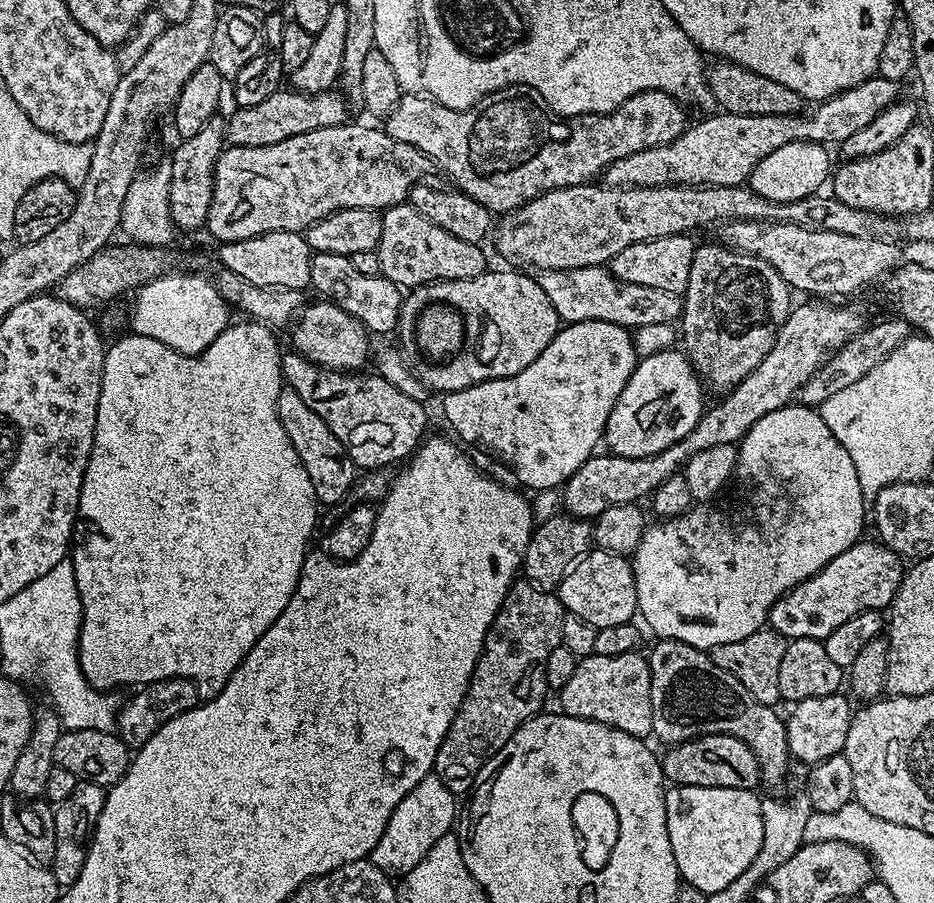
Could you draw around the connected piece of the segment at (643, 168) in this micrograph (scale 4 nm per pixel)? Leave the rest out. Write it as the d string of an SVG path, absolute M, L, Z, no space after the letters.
M876 74L871 80L862 82L850 90L840 92L837 96L831 96L828 100L819 101L813 112L801 110L792 114L762 114L761 116L733 116L731 114L719 114L720 116L708 116L700 120L696 125L685 127L684 133L678 139L669 144L663 144L658 148L647 148L638 154L632 154L630 158L620 160L607 169L606 180L609 184L633 185L636 187L666 187L668 185L712 185L714 187L734 187L743 185L749 179L752 171L768 154L774 153L779 147L787 143L816 143L827 145L828 140L840 140L847 142L850 134L862 130L876 117L881 108L885 108L893 101L893 81L884 79Z

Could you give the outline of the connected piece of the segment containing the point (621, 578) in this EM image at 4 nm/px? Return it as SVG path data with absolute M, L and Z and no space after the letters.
M589 551L572 567L570 574L566 574L560 583L558 595L567 611L578 614L578 618L586 618L586 622L593 624L596 629L629 623L632 615L635 617L638 612L636 575L632 572L631 563L613 552Z

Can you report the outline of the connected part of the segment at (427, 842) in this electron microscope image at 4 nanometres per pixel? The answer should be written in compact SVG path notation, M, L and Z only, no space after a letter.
M430 774L414 788L414 790L404 796L402 802L395 807L394 814L391 815L390 822L387 823L386 830L379 840L378 846L374 848L368 857L372 864L378 866L388 875L395 875L395 872L408 873L426 856L430 848L438 842L439 838L447 835L453 828L454 816L456 814L456 796L435 774Z

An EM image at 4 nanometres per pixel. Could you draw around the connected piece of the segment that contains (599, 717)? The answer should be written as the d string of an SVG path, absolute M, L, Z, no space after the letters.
M639 651L617 656L585 656L574 670L574 678L559 689L559 711L565 716L593 720L631 736L648 738L652 724L657 723L656 711L650 698L650 670L648 661Z

